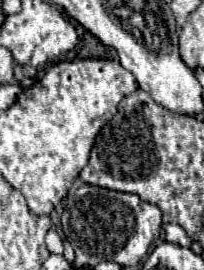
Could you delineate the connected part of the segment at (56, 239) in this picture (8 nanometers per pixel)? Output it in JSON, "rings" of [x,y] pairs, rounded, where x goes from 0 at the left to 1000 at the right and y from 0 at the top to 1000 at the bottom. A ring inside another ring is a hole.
{"rings":[[[245,852],[235,867],[225,867],[225,919],[255,933],[255,941],[304,941],[304,881],[265,859],[265,852]]]}

